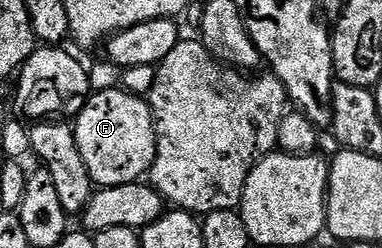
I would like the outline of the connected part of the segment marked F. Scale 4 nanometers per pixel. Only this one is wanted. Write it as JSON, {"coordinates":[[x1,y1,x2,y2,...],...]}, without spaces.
{"coordinates":[[124,88,97,92,84,103,75,123,79,152,90,176,101,188,142,181,157,155,157,133,148,101]]}

